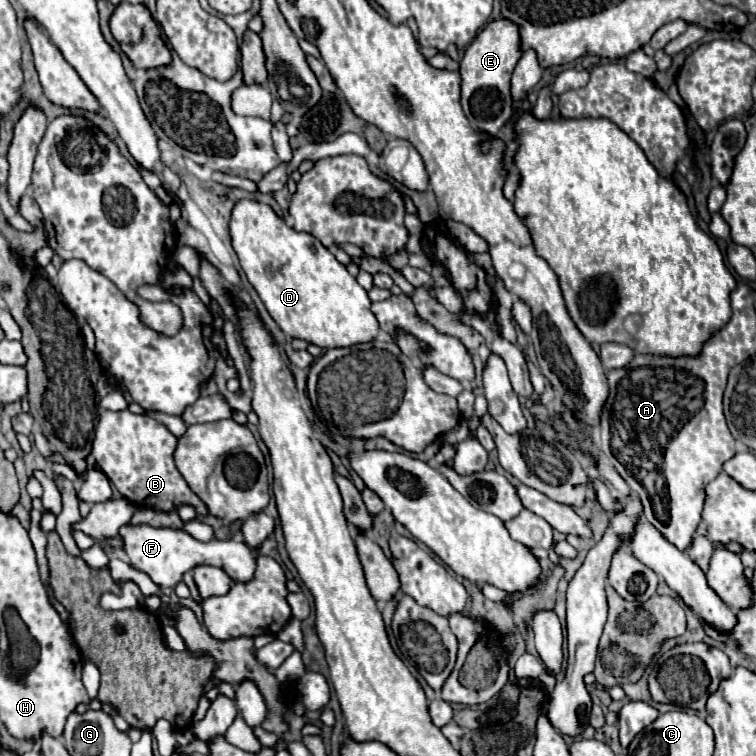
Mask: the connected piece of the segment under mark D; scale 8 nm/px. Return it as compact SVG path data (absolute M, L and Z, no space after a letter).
M240 200L232 210L230 236L248 282L254 286L266 310L284 334L292 338L302 338L308 344L316 344L320 348L352 346L360 342L370 342L378 336L380 326L370 310L370 298L366 290L356 282L354 276L348 274L346 266L340 264L320 240L316 240L308 232L288 228L286 222L268 204L262 204L258 200Z

